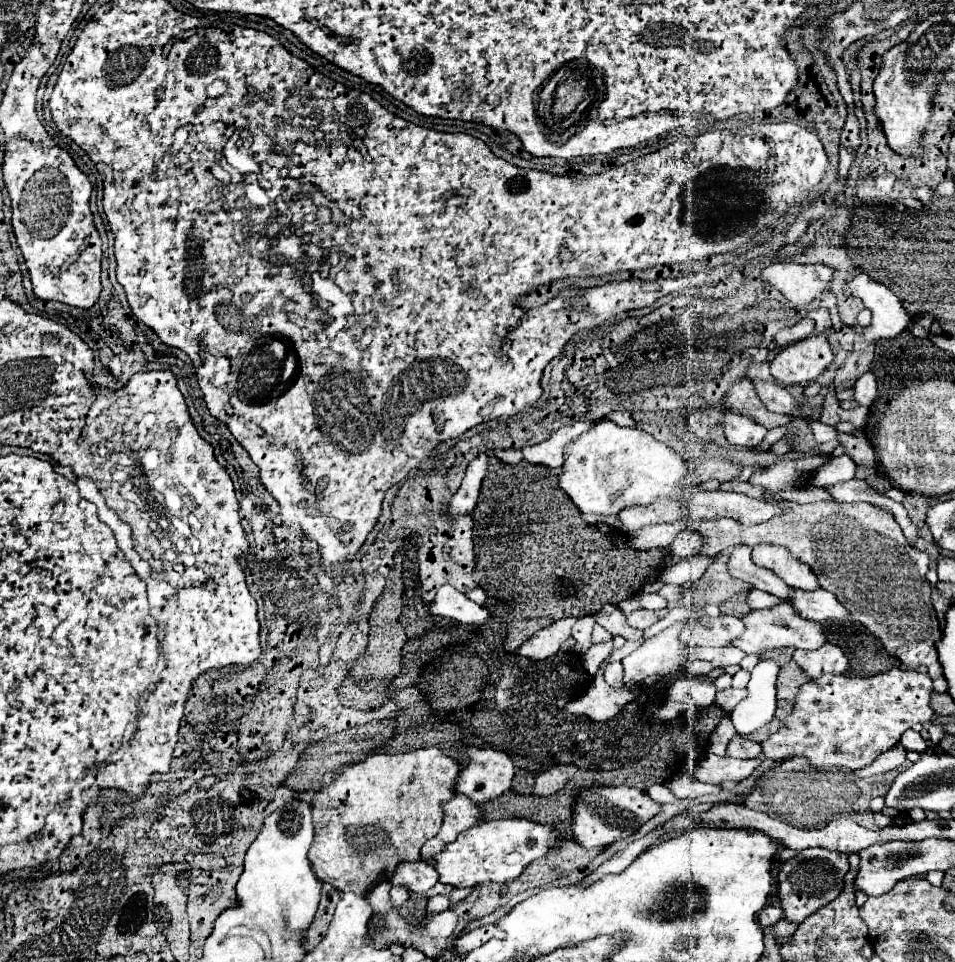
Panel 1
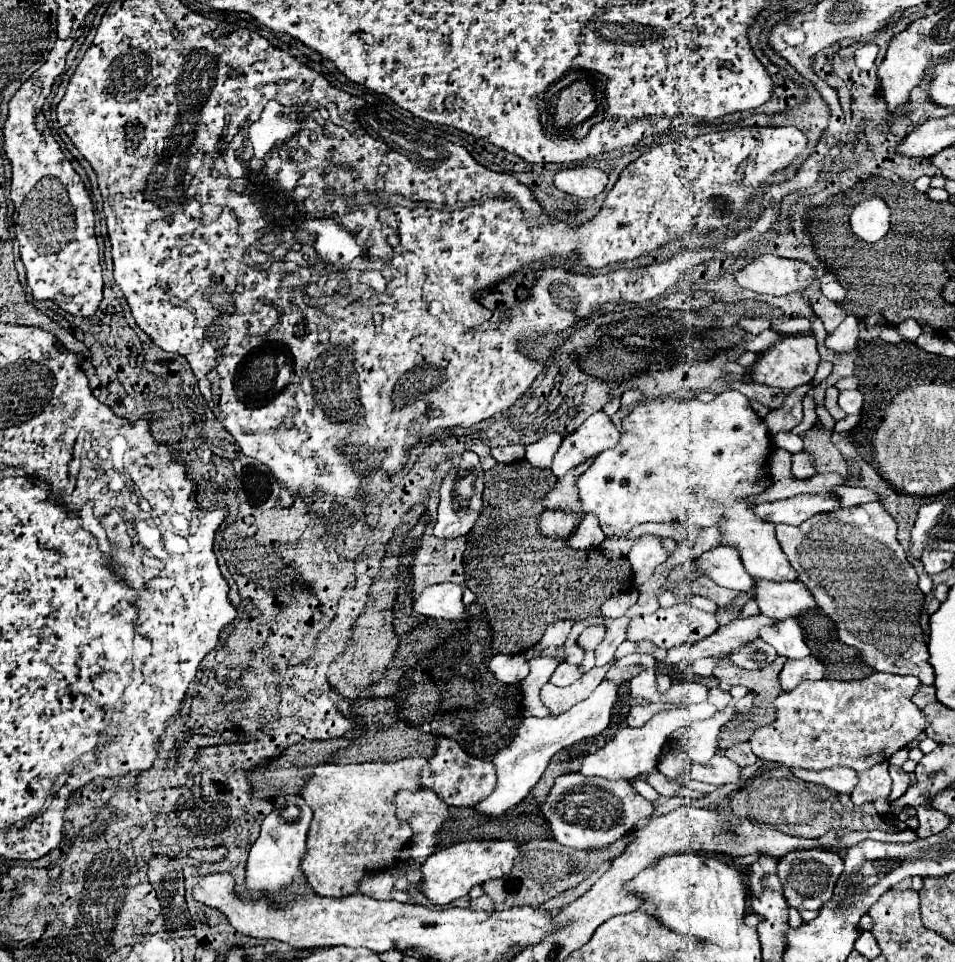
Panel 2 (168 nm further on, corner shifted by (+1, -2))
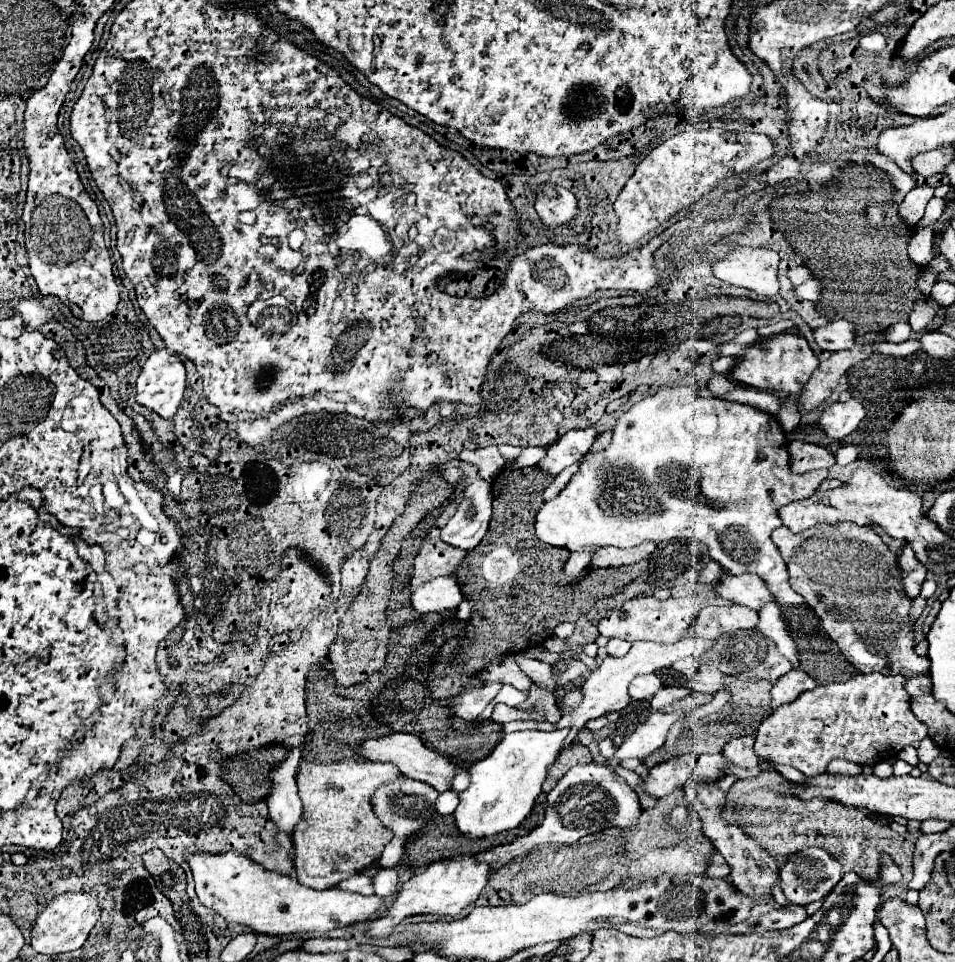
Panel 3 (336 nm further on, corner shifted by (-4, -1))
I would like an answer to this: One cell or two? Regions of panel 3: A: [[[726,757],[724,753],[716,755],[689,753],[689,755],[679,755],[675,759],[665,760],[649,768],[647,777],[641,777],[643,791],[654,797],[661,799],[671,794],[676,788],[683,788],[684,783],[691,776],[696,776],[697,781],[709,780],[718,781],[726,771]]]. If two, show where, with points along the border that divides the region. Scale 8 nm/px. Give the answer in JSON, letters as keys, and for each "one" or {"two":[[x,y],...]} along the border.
{"A":"one"}

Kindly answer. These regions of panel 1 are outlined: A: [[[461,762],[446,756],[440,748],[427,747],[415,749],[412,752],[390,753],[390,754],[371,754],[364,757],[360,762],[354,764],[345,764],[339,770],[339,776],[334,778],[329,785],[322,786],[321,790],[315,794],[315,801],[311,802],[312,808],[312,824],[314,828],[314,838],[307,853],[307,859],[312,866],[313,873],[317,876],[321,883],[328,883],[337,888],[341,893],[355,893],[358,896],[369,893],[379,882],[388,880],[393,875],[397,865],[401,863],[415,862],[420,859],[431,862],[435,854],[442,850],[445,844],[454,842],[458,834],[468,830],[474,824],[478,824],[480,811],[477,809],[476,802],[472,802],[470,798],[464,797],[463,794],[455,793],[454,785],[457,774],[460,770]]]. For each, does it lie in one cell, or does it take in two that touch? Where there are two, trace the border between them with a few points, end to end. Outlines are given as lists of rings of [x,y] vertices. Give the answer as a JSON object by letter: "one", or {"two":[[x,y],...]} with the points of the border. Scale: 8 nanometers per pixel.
{"A":{"two":[[456,793],[442,805],[441,825],[437,833],[421,846],[422,858]]}}

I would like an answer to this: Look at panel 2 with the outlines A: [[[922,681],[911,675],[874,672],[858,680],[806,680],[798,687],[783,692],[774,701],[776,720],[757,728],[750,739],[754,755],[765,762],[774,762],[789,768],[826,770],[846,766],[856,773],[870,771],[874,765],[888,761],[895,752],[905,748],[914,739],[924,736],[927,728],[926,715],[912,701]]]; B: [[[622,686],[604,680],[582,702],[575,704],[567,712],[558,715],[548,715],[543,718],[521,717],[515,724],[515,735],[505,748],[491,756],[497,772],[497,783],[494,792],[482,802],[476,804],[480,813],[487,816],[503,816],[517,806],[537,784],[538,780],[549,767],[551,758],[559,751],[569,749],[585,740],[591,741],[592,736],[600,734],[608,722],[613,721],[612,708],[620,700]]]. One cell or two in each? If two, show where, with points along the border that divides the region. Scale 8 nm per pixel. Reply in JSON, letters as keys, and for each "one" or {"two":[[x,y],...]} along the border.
{"A":"one","B":"one"}

